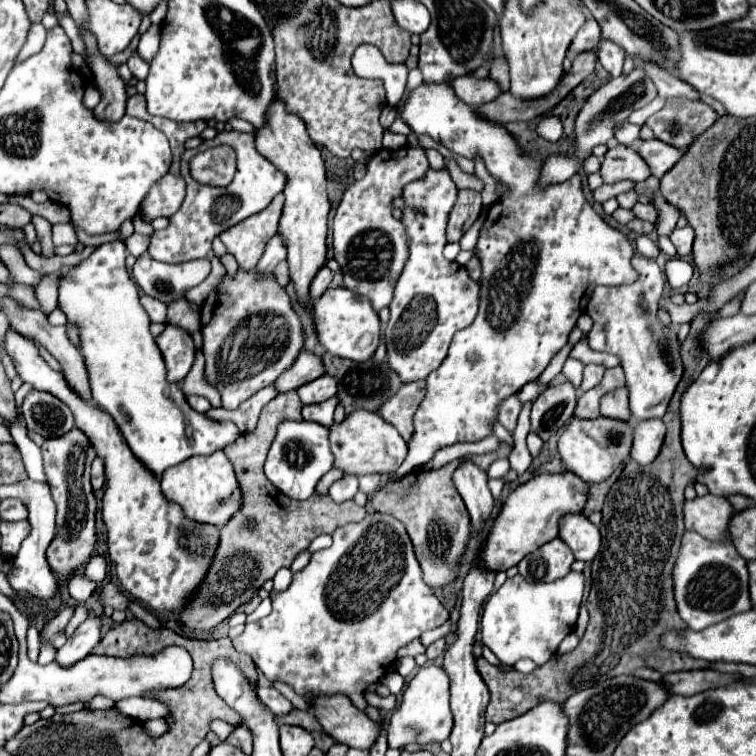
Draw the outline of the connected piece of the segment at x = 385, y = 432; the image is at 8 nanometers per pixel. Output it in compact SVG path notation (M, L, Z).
M355 411L345 417L343 423L331 425L329 433L331 451L335 455L335 467L347 475L367 475L367 473L393 473L407 455L407 443L397 433L397 429L387 423L381 415L369 411Z

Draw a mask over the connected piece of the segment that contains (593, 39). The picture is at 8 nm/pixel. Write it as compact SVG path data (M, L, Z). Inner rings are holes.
M589 19L589 21L579 29L579 33L575 35L575 39L571 41L569 51L573 51L575 55L585 53L585 51L593 51L595 45L599 43L599 39L601 39L601 29L599 29L599 25L597 25L595 19Z

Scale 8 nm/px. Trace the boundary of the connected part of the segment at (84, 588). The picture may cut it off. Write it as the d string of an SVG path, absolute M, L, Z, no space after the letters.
M75 573L71 581L67 581L69 595L75 599L75 603L83 603L91 597L91 593L97 589L97 583L83 577L83 573Z

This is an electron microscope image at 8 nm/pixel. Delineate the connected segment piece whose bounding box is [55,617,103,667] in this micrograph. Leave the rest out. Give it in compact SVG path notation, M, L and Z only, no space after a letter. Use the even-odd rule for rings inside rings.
M87 617L85 623L81 623L75 633L67 639L67 643L57 651L55 655L55 663L61 667L71 667L77 661L85 659L95 645L101 641L99 633L103 627L103 619L101 617Z

